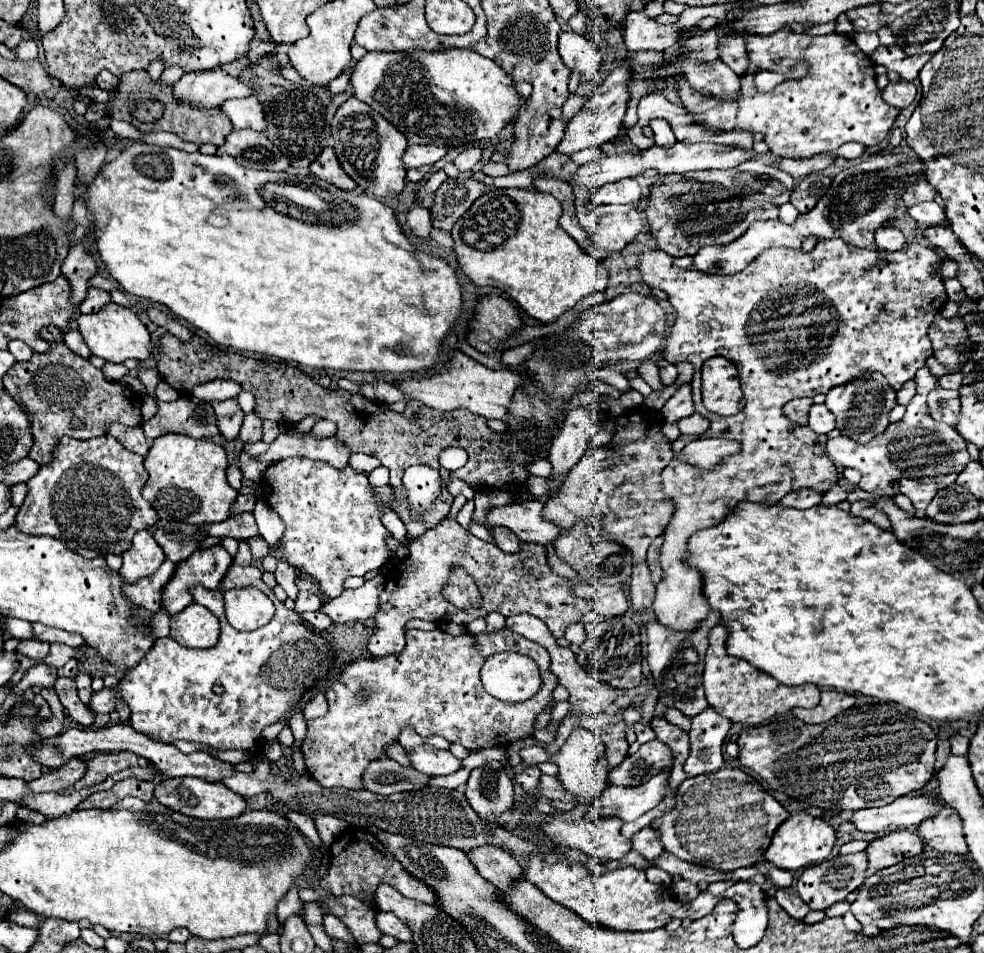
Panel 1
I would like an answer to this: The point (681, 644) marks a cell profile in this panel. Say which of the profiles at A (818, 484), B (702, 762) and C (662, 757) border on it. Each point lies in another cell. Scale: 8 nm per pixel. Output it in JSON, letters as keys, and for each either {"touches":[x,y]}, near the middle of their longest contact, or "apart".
{"A":{"touches":[680,630]},"B":{"touches":[699,712]},"C":"apart"}

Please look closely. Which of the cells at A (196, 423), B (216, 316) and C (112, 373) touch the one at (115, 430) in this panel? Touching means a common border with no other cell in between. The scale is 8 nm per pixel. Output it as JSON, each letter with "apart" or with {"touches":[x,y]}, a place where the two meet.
{"A":{"touches":[144,434]},"B":"apart","C":"apart"}

